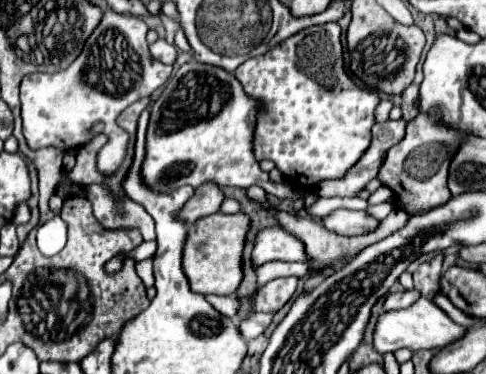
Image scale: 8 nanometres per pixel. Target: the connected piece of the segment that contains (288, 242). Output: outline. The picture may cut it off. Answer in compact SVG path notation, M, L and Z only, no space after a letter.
M264 229L256 237L256 247L252 253L254 267L266 263L266 261L302 261L308 263L304 255L304 243L296 239L294 235L288 235L284 229Z

